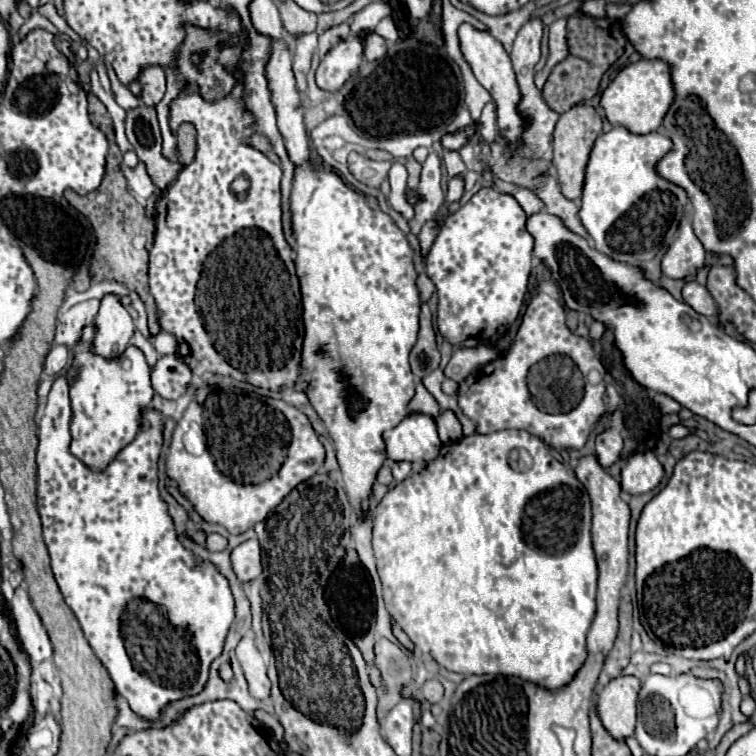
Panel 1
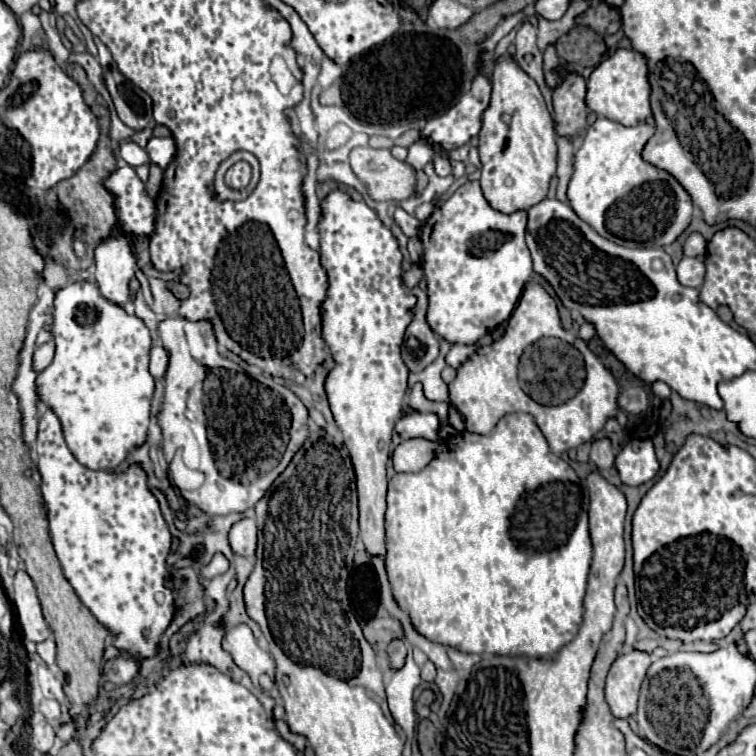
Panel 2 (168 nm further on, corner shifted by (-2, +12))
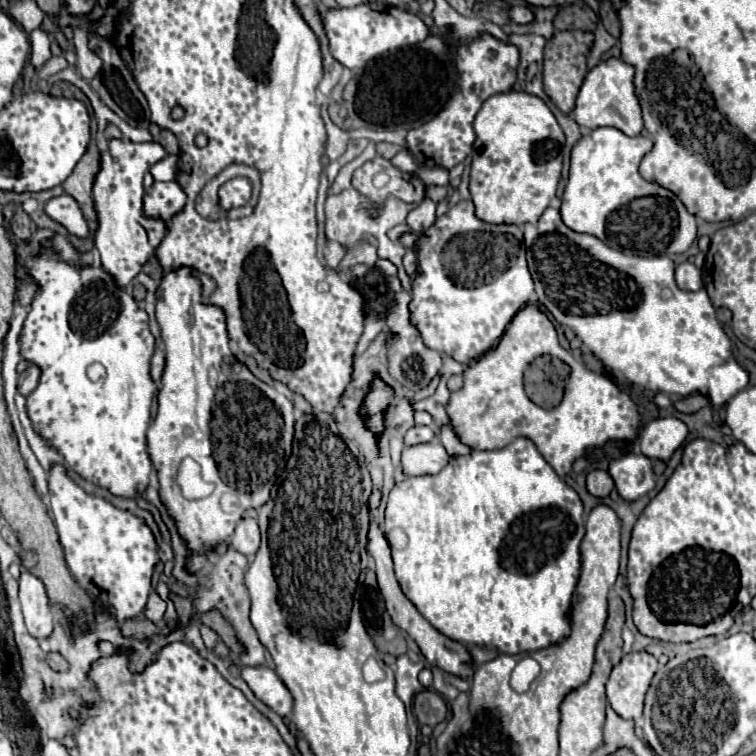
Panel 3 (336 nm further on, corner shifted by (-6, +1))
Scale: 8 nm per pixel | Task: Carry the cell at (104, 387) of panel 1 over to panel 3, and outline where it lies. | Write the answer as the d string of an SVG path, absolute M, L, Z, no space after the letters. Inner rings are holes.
M41 249L39 255L33 257L33 261L23 261L29 277L33 279L33 283L37 283L39 291L35 293L33 301L31 301L31 309L27 313L27 319L23 323L23 331L21 331L21 357L27 361L27 363L33 363L41 369L41 377L39 377L39 385L37 389L27 397L27 415L33 423L33 429L47 441L47 445L51 445L53 449L57 449L67 465L85 481L89 483L95 483L99 487L105 487L109 489L115 497L123 497L123 499L131 499L131 497L139 497L147 485L149 485L149 473L153 469L151 465L151 459L149 459L149 453L147 453L147 439L145 439L145 433L147 433L147 427L151 423L151 401L153 401L153 395L157 393L157 385L153 383L151 375L149 375L149 359L155 351L155 339L149 331L149 321L147 321L147 313L135 303L133 295L125 289L125 287L119 287L115 283L115 279L101 267L101 265L89 265L89 267L77 267L69 261L61 261L57 253L53 253L51 249ZM91 363L103 363L107 367L107 375L101 377L99 381L91 381L87 377L87 367Z

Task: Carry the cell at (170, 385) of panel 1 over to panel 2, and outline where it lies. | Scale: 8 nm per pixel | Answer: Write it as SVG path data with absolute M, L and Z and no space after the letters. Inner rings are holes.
M153 346L151 348L151 364L149 370L153 374L153 378L163 378L169 366L169 354L163 346Z

